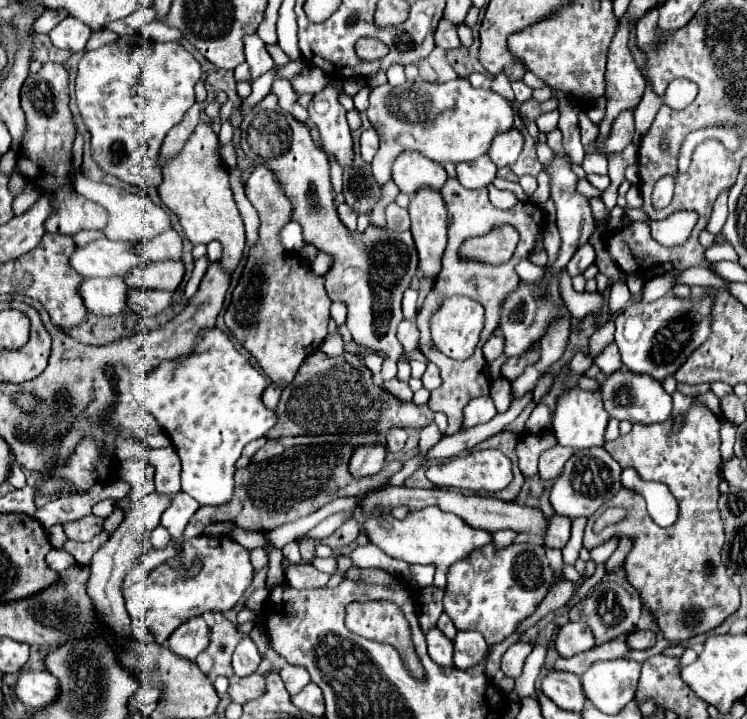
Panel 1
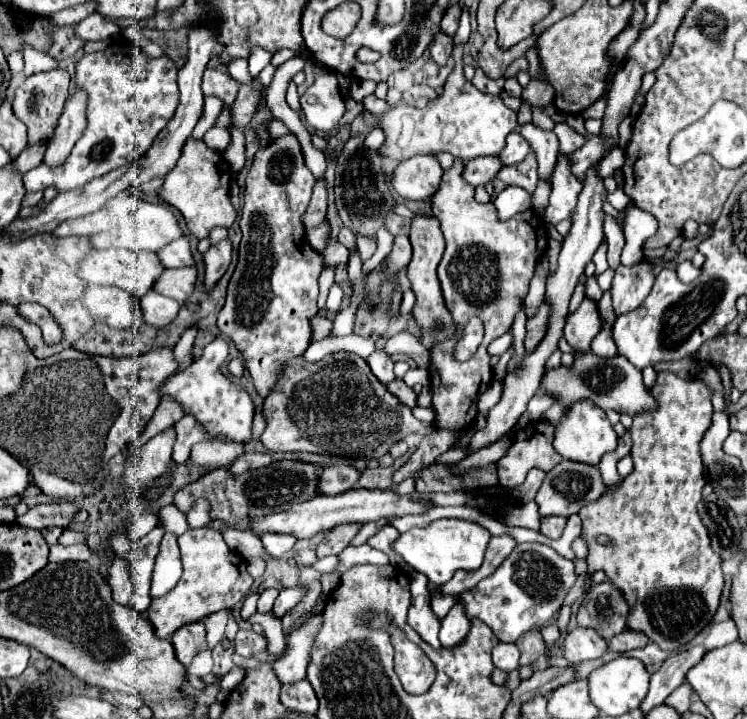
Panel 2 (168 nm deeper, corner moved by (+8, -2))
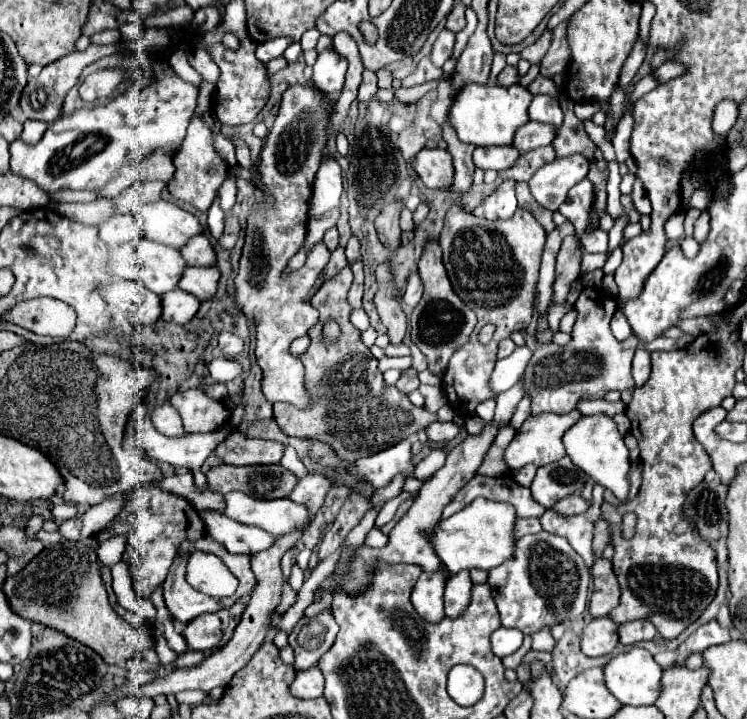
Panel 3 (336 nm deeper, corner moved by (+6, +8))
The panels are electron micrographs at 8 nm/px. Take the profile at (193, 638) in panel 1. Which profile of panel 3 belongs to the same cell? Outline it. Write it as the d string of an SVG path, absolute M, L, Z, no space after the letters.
M205 613L201 617L195 617L187 623L183 637L187 641L187 647L193 651L207 651L221 641L221 621L217 613Z

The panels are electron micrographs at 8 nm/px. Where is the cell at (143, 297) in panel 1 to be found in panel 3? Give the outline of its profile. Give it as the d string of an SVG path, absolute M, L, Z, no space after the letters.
M173 289L161 297L163 319L173 323L187 323L195 317L201 301L183 289Z

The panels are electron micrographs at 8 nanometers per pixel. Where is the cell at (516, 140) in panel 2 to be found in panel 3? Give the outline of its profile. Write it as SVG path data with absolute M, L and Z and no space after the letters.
M529 121L529 123L521 125L521 127L515 131L513 147L515 147L519 153L525 153L525 151L529 151L529 149L537 149L537 147L543 147L543 145L551 145L553 137L555 137L555 133L553 133L553 127L551 127L551 125Z

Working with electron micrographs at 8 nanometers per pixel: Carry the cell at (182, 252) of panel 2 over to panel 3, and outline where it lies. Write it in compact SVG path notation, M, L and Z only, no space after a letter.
M195 235L189 239L189 243L181 249L181 257L187 265L195 267L209 267L215 265L215 251L205 235Z

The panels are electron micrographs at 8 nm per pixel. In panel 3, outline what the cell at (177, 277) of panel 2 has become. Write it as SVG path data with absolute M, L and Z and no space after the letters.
M185 267L179 287L189 291L199 301L205 301L217 293L217 281L221 273L217 267Z

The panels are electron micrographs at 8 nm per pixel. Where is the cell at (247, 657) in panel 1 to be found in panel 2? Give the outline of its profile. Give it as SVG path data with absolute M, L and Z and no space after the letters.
M241 629L235 637L235 653L243 655L243 657L253 657L255 649L261 649L267 645L267 639L259 633L255 633L253 629Z

